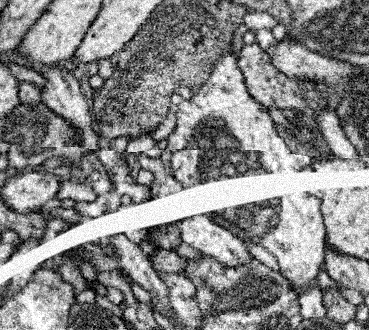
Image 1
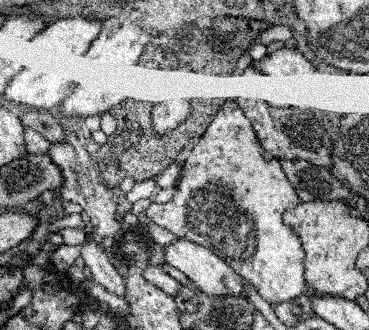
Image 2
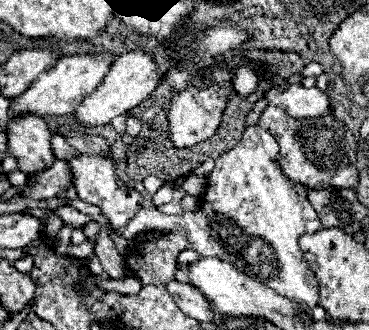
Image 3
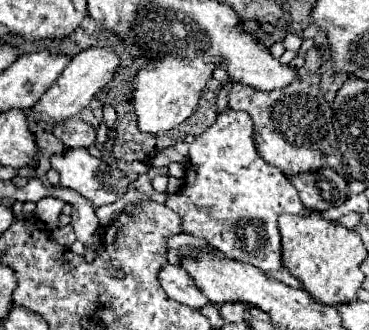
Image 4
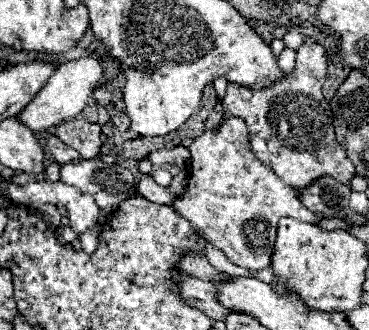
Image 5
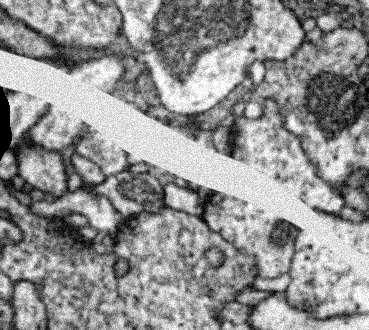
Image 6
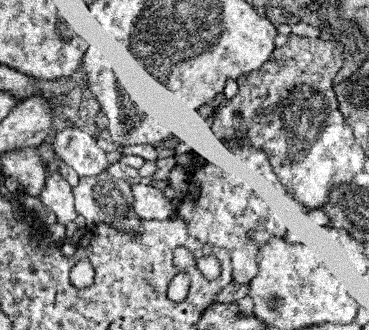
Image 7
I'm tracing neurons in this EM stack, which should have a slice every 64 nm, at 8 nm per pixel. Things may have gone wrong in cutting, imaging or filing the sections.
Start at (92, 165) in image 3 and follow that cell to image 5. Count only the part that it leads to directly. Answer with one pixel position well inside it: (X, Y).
(109, 186)

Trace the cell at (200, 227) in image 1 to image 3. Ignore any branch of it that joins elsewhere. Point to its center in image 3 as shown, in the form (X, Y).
(237, 296)

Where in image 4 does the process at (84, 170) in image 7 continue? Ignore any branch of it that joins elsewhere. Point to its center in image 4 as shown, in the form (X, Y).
(76, 134)

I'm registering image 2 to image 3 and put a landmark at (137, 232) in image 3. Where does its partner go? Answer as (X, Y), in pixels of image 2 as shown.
(117, 226)

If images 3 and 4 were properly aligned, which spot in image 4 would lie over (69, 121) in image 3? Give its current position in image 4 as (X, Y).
(45, 107)

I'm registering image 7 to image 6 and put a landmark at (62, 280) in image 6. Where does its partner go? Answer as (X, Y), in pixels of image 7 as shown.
(25, 286)

